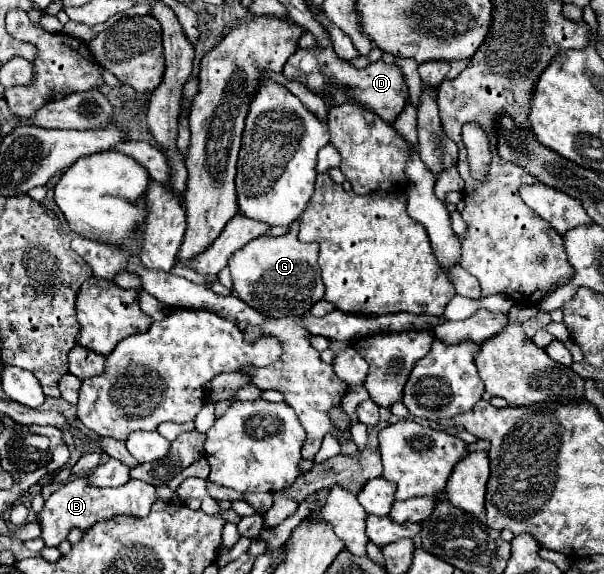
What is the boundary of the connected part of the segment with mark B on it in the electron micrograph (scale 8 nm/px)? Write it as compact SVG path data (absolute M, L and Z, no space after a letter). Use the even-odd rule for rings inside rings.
M78 477L68 485L58 487L44 503L42 511L36 513L36 519L42 527L42 539L48 547L58 547L68 531L72 527L80 527L82 531L86 527L92 527L92 523L98 523L100 519L110 519L114 515L136 515L136 517L146 517L150 513L150 507L154 503L154 487L148 483L140 481L130 481L130 485L124 485L120 489L98 489L98 487L88 487L86 477Z

